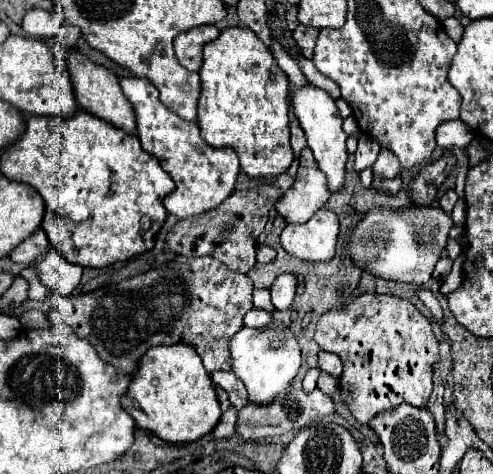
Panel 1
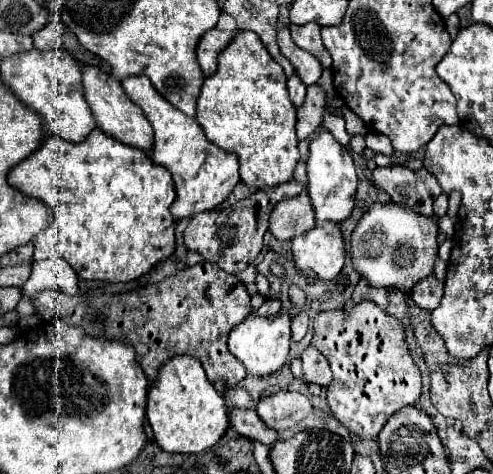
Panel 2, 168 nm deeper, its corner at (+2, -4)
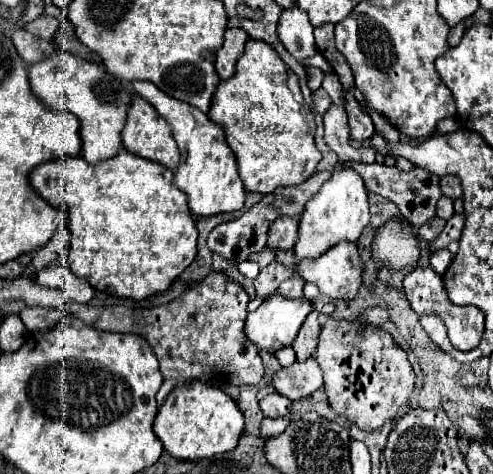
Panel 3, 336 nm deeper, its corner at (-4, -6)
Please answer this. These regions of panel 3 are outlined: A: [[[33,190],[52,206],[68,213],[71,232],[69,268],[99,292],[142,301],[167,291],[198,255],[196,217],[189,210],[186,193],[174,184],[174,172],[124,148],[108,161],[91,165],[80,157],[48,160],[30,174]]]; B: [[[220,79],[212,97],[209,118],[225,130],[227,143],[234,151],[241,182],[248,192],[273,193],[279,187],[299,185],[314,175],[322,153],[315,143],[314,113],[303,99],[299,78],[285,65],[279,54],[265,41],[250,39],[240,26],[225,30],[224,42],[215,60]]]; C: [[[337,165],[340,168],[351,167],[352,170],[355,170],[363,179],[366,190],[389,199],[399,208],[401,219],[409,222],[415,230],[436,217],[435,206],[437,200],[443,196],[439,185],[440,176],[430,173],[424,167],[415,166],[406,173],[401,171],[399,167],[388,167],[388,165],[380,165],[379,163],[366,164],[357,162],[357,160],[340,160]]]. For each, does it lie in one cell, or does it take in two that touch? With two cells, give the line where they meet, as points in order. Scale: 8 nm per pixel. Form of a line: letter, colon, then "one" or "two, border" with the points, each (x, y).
A: one
B: two, border (249, 38), (245, 42), (244, 50), (235, 64), (234, 72), (228, 78), (222, 80)
C: one

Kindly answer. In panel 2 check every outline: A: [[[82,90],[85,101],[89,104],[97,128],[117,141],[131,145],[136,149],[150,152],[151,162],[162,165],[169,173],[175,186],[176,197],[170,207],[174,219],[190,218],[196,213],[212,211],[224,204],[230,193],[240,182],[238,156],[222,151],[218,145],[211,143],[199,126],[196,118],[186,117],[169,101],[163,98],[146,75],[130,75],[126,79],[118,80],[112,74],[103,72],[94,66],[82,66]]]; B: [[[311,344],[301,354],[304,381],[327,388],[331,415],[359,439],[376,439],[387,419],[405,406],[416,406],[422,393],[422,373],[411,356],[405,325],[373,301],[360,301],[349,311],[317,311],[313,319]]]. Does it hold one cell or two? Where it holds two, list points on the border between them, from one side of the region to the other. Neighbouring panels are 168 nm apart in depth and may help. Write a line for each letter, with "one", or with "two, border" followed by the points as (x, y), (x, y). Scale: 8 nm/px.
A: two, border (120, 80), (120, 87), (142, 110), (143, 116), (152, 129), (150, 151)
B: two, border (310, 345), (314, 346), (328, 361), (331, 369), (331, 380), (327, 387)

